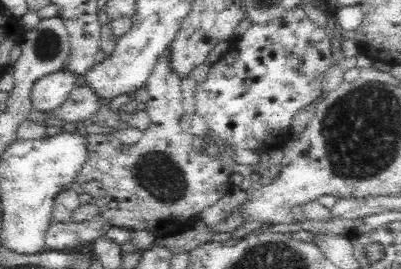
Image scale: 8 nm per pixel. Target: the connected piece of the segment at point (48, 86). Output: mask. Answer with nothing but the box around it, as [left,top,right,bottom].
[30,69,75,112]

